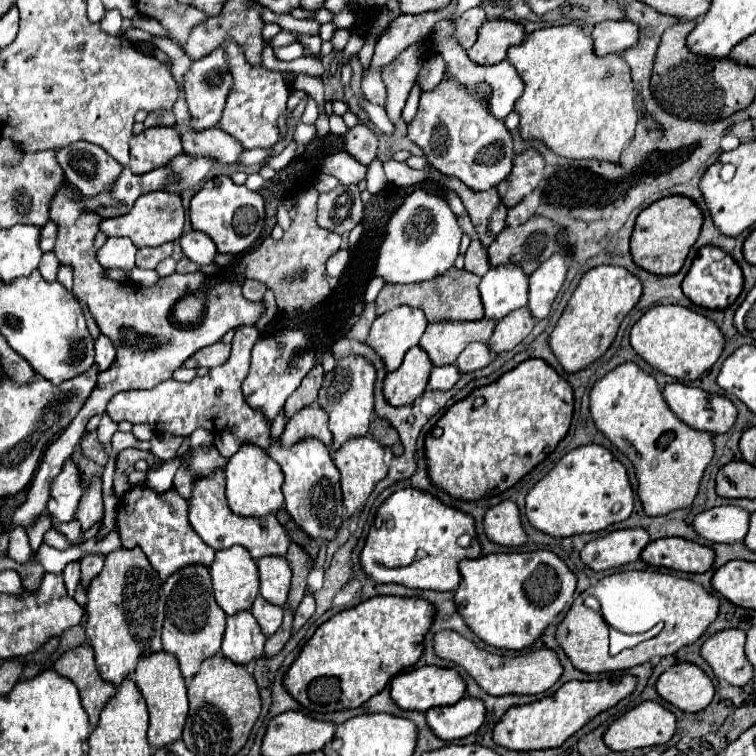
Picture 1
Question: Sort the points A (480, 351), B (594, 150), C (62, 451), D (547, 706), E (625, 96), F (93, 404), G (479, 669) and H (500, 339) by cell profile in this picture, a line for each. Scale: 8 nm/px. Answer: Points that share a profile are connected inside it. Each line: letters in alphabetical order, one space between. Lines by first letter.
A
B E
C F
D
G
H

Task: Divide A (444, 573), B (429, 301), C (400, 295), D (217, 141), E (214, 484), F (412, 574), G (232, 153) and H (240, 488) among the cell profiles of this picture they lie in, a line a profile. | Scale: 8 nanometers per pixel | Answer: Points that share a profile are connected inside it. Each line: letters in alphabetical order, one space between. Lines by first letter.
A F
B C
D G
E
H

